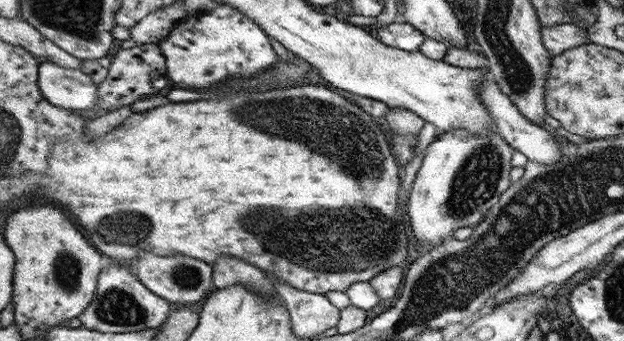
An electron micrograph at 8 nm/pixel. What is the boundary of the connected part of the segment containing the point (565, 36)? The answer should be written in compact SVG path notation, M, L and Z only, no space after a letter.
M556 24L550 28L542 28L543 46L551 58L559 56L580 44L588 44L586 30L573 24Z

